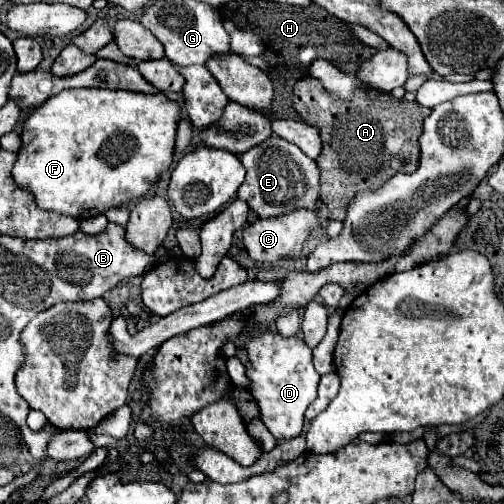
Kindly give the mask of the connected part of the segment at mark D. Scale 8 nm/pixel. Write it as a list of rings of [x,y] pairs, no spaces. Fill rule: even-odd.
[[[259,331],[247,337],[245,351],[249,357],[245,365],[245,375],[249,379],[247,391],[259,407],[259,417],[263,425],[277,441],[301,435],[305,411],[315,401],[319,385],[319,373],[311,363],[311,349],[297,335],[283,337],[279,333]]]

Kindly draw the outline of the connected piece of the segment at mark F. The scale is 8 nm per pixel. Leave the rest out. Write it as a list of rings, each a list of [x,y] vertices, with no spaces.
[[[69,89],[69,91],[61,91],[59,95],[53,95],[51,99],[47,99],[41,107],[33,109],[31,115],[25,121],[21,139],[23,145],[19,149],[19,159],[13,167],[13,179],[21,185],[27,187],[35,199],[37,205],[41,209],[49,209],[49,211],[57,211],[63,215],[71,215],[75,219],[87,219],[87,217],[95,217],[99,213],[103,213],[109,207],[115,205],[129,205],[131,201],[141,199],[151,185],[157,181],[157,177],[171,165],[173,161],[173,149],[175,149],[175,131],[177,131],[177,121],[179,121],[179,103],[167,99],[163,93],[157,95],[143,95],[143,93],[133,93],[133,91],[123,91],[123,89]]]

